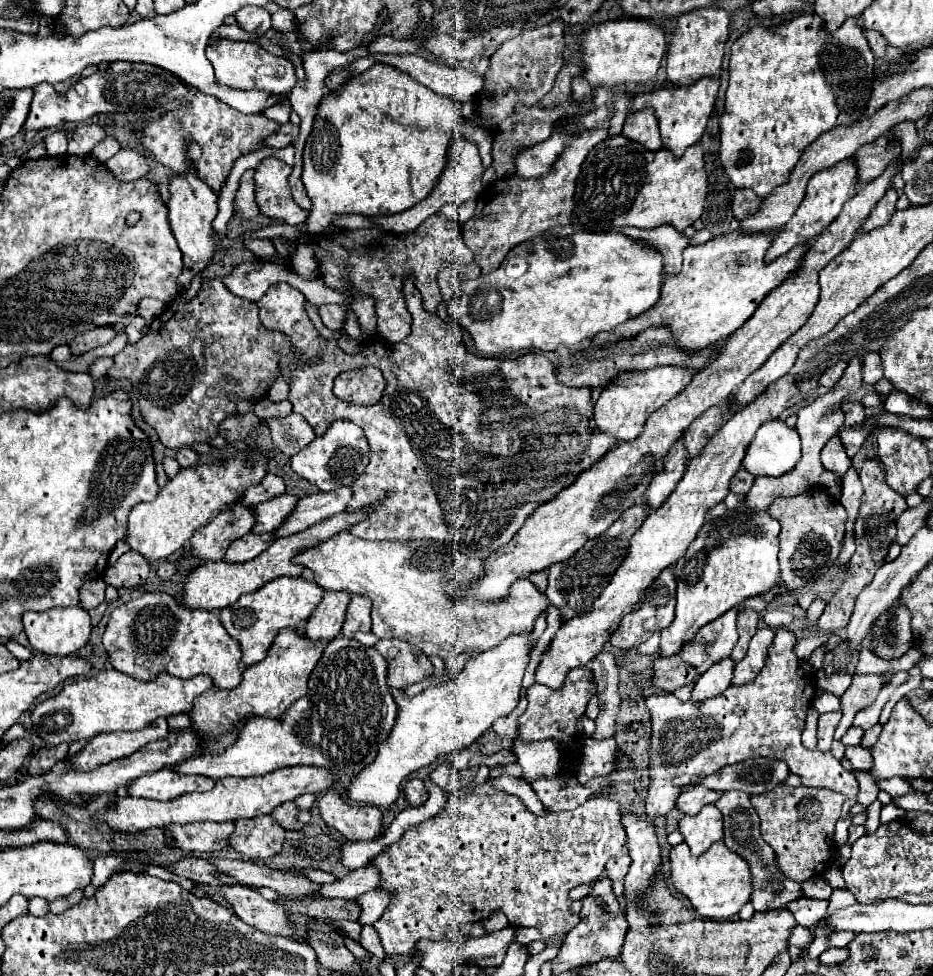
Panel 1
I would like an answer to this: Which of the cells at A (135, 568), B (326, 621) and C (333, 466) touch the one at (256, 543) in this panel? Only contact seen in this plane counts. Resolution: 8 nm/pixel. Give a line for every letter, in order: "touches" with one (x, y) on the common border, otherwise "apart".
A: apart
B: apart
C: apart

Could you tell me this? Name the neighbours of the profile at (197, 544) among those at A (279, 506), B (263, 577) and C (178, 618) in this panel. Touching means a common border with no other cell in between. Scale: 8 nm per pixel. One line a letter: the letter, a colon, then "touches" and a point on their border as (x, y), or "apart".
A: touches (254, 519)
B: touches (213, 561)
C: apart

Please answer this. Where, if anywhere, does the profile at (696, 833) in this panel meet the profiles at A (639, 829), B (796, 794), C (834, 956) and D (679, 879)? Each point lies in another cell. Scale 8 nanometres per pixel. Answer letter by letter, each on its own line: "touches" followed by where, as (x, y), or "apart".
A: apart
B: apart
C: apart
D: touches (701, 853)

